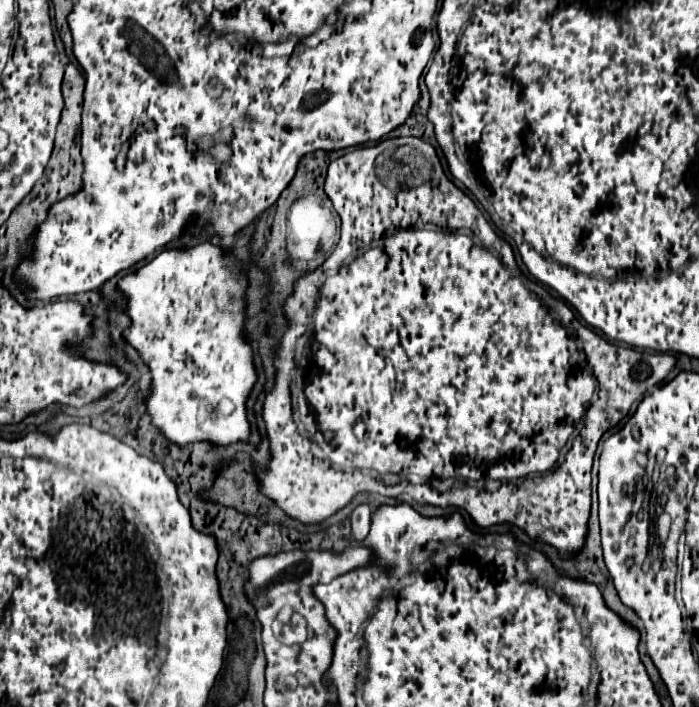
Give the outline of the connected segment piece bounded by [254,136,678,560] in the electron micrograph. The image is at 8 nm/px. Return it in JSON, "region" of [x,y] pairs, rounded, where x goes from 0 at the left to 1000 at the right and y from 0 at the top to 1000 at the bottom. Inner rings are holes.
{"region":[[[589,192],[558,195],[558,198],[549,198],[538,207],[509,209],[509,212],[475,226],[469,232],[469,243],[466,243],[466,255],[464,255],[464,272],[469,274],[469,280],[478,289],[478,297],[489,308],[486,342],[478,351],[475,362],[466,368],[466,373],[461,373],[449,385],[438,385],[432,393],[426,393],[421,399],[418,416],[403,430],[403,441],[409,447],[412,464],[403,470],[398,481],[398,495],[395,495],[395,506],[392,506],[393,546],[381,557],[378,574],[375,574],[375,591],[378,591],[381,617],[386,625],[386,653],[375,662],[366,662],[366,668],[363,668],[369,687],[372,687],[372,699],[386,704],[418,736],[426,736],[432,741],[458,741],[458,738],[469,736],[475,727],[481,727],[486,719],[492,719],[512,696],[521,696],[521,693],[524,696],[541,696],[541,687],[546,687],[546,693],[544,693],[546,702],[567,704],[572,699],[584,699],[598,713],[618,713],[618,716],[629,716],[629,719],[655,716],[655,719],[667,721],[681,736],[681,744],[687,744],[687,747],[698,747],[698,744],[721,741],[721,738],[738,741],[764,767],[787,769],[790,775],[795,775],[801,789],[810,792],[810,789],[824,786],[833,778],[838,755],[841,755],[841,733],[844,733],[845,723],[847,651],[850,651],[856,622],[861,620],[861,614],[867,608],[878,605],[901,583],[901,574],[910,566],[916,566],[930,546],[944,543],[961,526],[970,506],[961,501],[933,501],[924,495],[907,495],[907,492],[893,492],[893,489],[881,489],[881,487],[867,484],[850,467],[824,455],[821,441],[807,430],[807,424],[787,419],[784,410],[753,396],[750,388],[744,385],[741,373],[735,371],[732,348],[704,325],[704,320],[690,306],[690,300],[681,294],[675,280],[670,274],[664,274],[658,266],[652,266],[647,255],[641,255],[641,249],[632,240],[632,232],[629,232],[629,223],[627,223],[621,207],[601,198],[601,195],[589,195]],[[595,308],[604,308],[607,317],[618,317],[629,325],[592,322]],[[569,311],[584,311],[587,317],[581,322],[569,322]],[[432,475],[438,475],[438,478],[443,475],[438,489],[435,489],[435,498],[432,498],[438,515],[429,523],[435,526],[432,529],[435,532],[435,557],[438,557],[438,566],[443,569],[443,583],[449,586],[455,608],[464,617],[472,617],[472,631],[495,636],[512,653],[509,662],[529,662],[529,665],[538,665],[538,670],[526,670],[526,676],[521,676],[518,665],[488,666],[484,663],[484,658],[488,656],[484,644],[478,649],[479,656],[449,649],[443,641],[445,624],[426,614],[425,601],[415,591],[415,586],[418,586],[415,557],[418,540],[413,525],[423,521],[423,481]],[[830,597],[835,597],[835,605],[821,620],[818,634],[810,642],[810,656],[804,656],[790,670],[747,679],[755,670],[784,668],[798,653],[801,636],[810,631],[813,620],[824,608],[824,600],[830,600]],[[615,682],[644,682],[644,690],[629,696],[629,693],[618,690]],[[778,682],[784,685],[784,696],[773,699],[781,690]]]}

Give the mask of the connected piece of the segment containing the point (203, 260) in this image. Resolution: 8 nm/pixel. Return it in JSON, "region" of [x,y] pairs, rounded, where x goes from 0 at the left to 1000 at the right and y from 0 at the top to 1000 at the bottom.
{"region":[[[300,342],[283,345],[278,351],[269,354],[237,354],[232,359],[223,362],[220,371],[212,371],[209,376],[203,376],[197,385],[183,388],[172,396],[172,407],[183,416],[186,421],[186,433],[183,433],[183,447],[189,453],[186,464],[177,470],[177,478],[197,495],[197,501],[203,504],[203,509],[215,518],[217,526],[217,560],[212,563],[212,586],[217,588],[217,600],[249,628],[275,628],[275,625],[289,625],[298,622],[303,628],[332,628],[340,622],[355,622],[358,617],[358,600],[352,591],[352,563],[366,540],[366,526],[363,526],[363,515],[361,515],[361,492],[352,487],[349,475],[346,475],[346,458],[349,458],[349,421],[352,409],[355,407],[353,393],[343,390],[343,379],[332,376],[332,362],[320,362],[320,356],[312,348],[303,348]]]}

